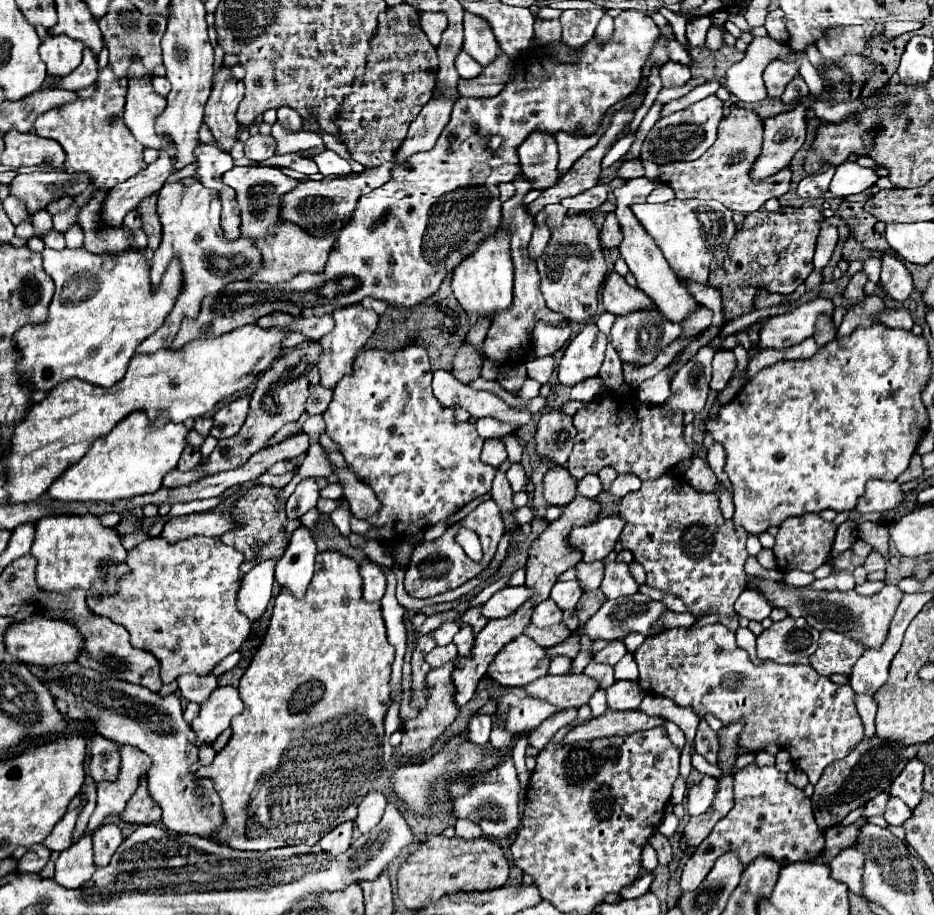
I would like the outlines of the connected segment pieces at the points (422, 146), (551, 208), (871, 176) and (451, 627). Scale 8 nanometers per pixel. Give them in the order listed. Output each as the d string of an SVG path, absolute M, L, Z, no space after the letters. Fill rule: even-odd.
M431 97L431 101L423 105L421 113L409 127L405 145L401 145L401 149L397 151L395 163L405 161L405 157L411 157L413 153L433 149L437 137L451 119L455 101L455 97Z
M547 205L545 207L545 213L547 213L547 225L551 227L551 229L555 229L557 225L561 225L561 221L565 219L565 215L567 215L567 207L563 207L563 205Z
M845 161L837 167L837 173L831 181L831 193L835 197L847 197L855 193L863 193L865 189L877 183L877 175L873 169L863 169L855 161Z
M453 621L453 623L443 623L439 629L435 629L433 631L433 637L435 637L435 641L437 641L437 645L449 645L451 641L453 641L453 635L457 633L457 621Z

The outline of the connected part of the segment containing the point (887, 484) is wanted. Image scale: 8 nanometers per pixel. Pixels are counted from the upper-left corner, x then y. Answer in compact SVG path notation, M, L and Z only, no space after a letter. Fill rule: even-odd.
M873 479L867 485L865 495L857 503L859 513L871 513L871 511L889 511L897 505L901 499L901 485L897 481L879 481Z

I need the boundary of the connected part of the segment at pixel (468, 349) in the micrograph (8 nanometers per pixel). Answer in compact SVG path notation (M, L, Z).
M463 341L453 359L455 379L459 379L461 383L469 383L471 379L479 377L481 365L483 365L483 353L479 349L473 349L473 345L469 345L467 341Z

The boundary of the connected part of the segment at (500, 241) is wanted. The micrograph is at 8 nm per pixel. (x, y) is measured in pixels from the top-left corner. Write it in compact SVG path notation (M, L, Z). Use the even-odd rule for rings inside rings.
M501 227L493 233L493 237L487 237L477 251L467 255L455 269L453 269L453 279L451 279L453 295L457 297L459 305L467 313L479 313L479 315L495 315L501 309L507 309L513 301L513 261L511 261L511 247L509 247L509 233L501 231Z

